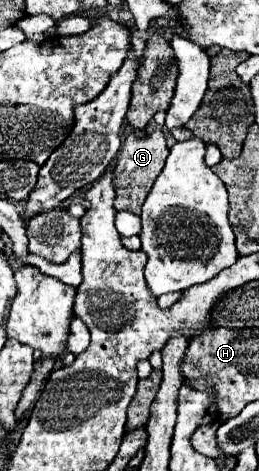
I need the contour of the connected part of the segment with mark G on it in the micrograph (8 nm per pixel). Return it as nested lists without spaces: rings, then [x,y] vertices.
[[[153,131],[151,135],[143,135],[143,137],[131,133],[125,139],[125,143],[117,155],[115,169],[113,169],[113,187],[117,193],[115,209],[117,211],[131,211],[135,215],[141,215],[141,205],[143,205],[145,197],[149,195],[157,175],[161,173],[165,159],[167,159],[167,141],[165,141],[163,131]]]

